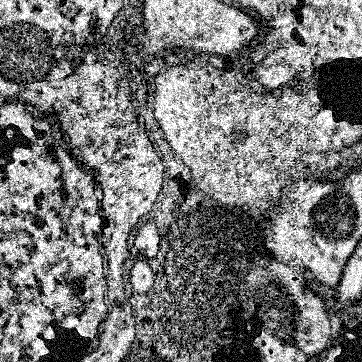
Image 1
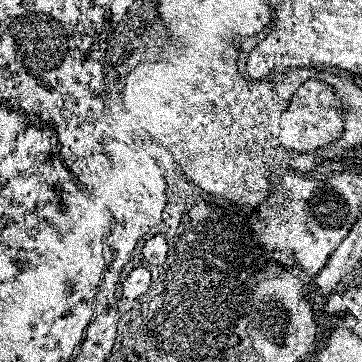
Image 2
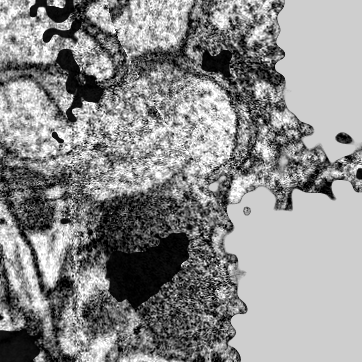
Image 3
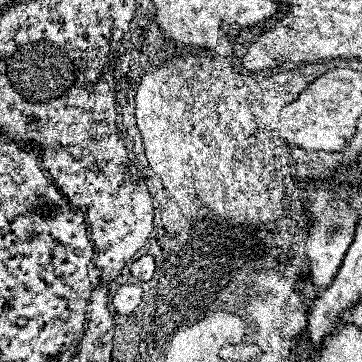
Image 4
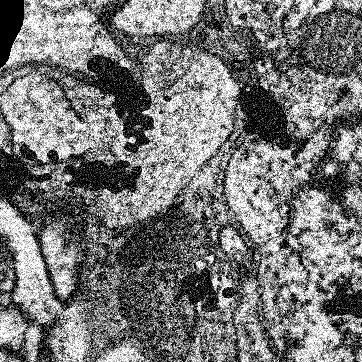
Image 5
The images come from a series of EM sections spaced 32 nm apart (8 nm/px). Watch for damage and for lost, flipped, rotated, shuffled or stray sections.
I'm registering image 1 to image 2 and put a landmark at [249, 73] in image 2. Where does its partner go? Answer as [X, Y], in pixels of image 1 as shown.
[263, 84]

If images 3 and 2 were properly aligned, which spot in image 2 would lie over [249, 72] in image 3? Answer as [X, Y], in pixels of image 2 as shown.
[103, 52]

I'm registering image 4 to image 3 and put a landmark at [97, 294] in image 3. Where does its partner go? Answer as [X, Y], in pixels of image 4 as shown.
[265, 283]

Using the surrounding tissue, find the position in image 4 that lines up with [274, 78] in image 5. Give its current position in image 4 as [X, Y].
[100, 100]

